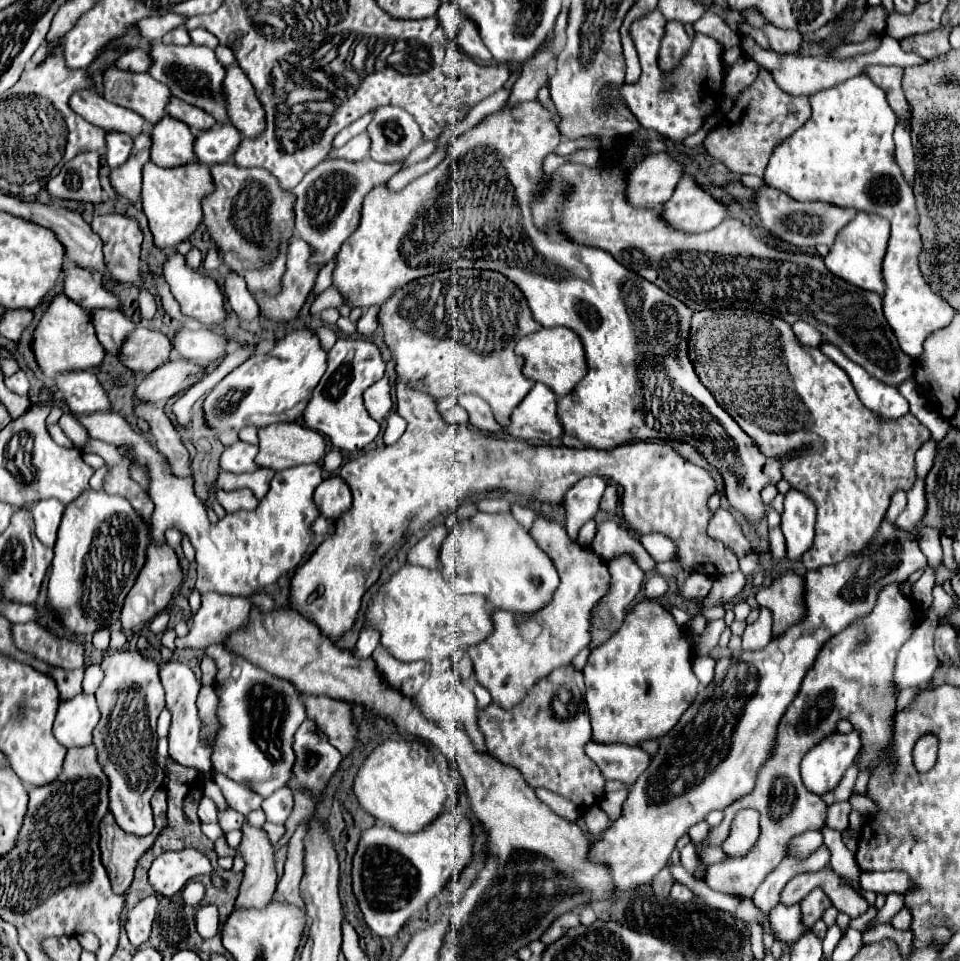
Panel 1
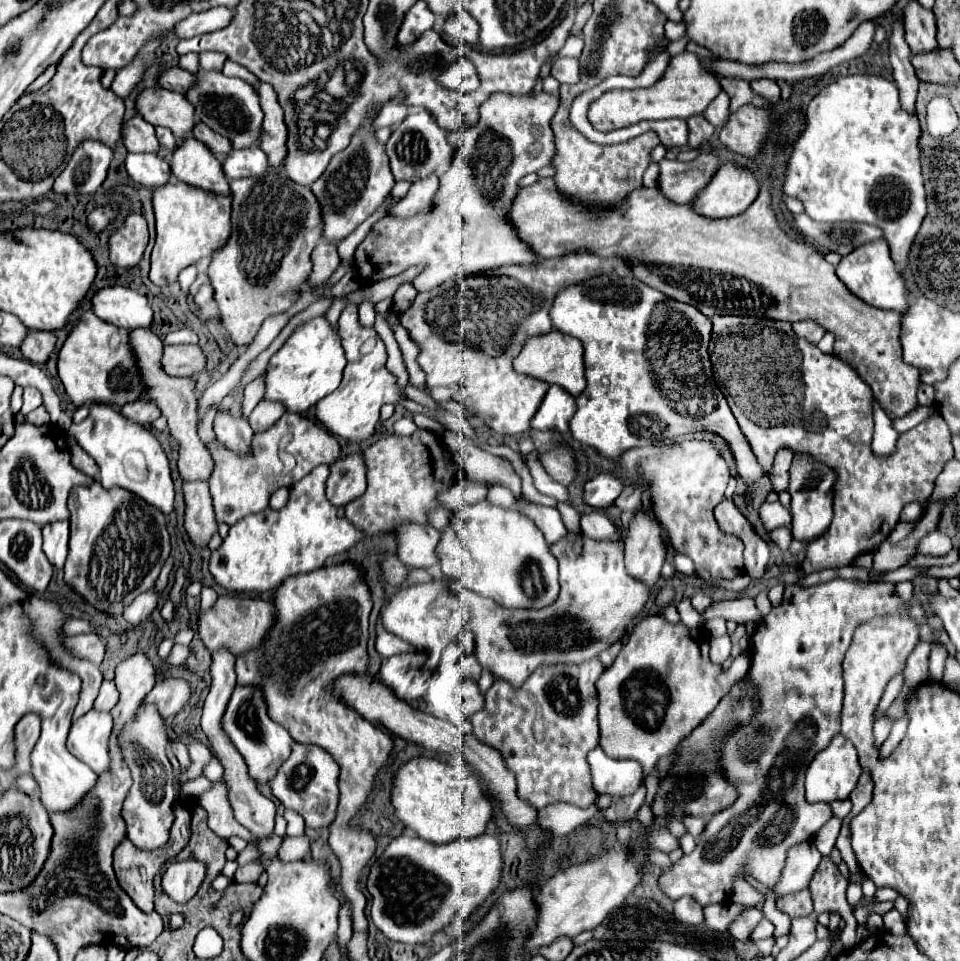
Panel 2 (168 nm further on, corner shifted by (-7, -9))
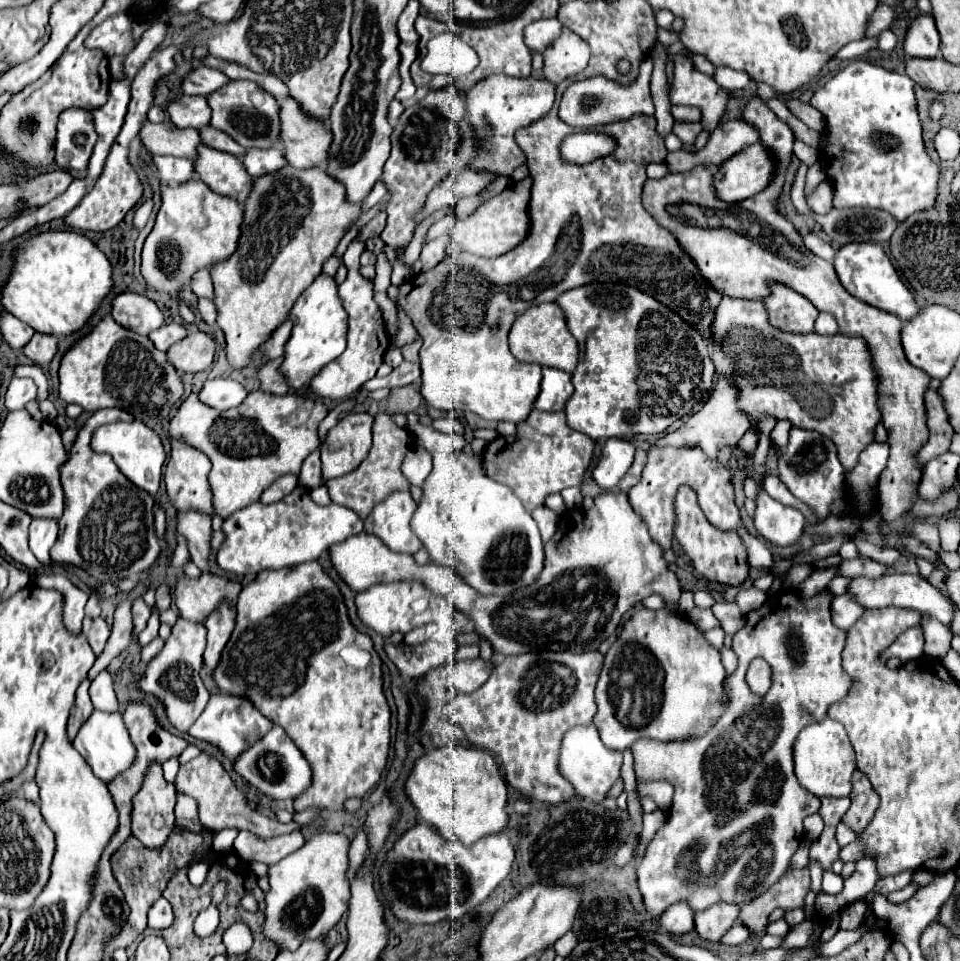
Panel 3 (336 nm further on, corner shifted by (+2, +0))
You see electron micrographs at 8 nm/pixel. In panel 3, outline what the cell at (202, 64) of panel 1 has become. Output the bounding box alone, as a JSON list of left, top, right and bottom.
[205,79,279,149]

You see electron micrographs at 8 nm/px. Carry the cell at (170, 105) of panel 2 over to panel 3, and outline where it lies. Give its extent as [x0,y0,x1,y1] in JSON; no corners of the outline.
[165,95,211,129]

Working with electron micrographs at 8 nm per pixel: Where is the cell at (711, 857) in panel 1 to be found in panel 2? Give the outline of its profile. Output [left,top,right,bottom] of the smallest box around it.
[732,880,766,908]

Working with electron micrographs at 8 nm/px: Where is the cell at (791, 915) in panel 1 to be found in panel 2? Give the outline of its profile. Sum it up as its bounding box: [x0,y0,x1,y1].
[752,918,774,942]

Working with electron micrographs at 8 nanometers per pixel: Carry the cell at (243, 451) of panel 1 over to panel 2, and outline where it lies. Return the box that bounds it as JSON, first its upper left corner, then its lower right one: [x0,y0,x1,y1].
[214,410,252,452]

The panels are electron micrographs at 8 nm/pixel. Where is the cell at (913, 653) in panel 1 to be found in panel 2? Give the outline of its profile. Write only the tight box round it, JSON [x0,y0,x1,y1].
[806,734,862,802]

